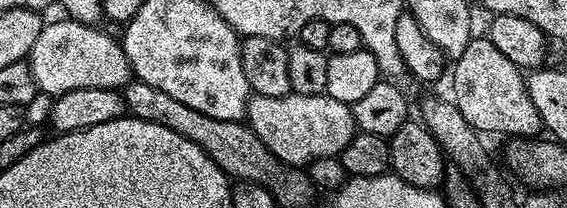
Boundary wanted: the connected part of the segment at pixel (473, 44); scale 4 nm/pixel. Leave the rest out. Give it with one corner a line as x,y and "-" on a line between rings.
472,38
466,49
462,49
462,57
451,64
450,75
451,71
451,103
474,130
507,137
536,137
541,134
542,124
538,109
534,109
534,101
530,101
525,72
516,67
514,61
502,54
488,38

